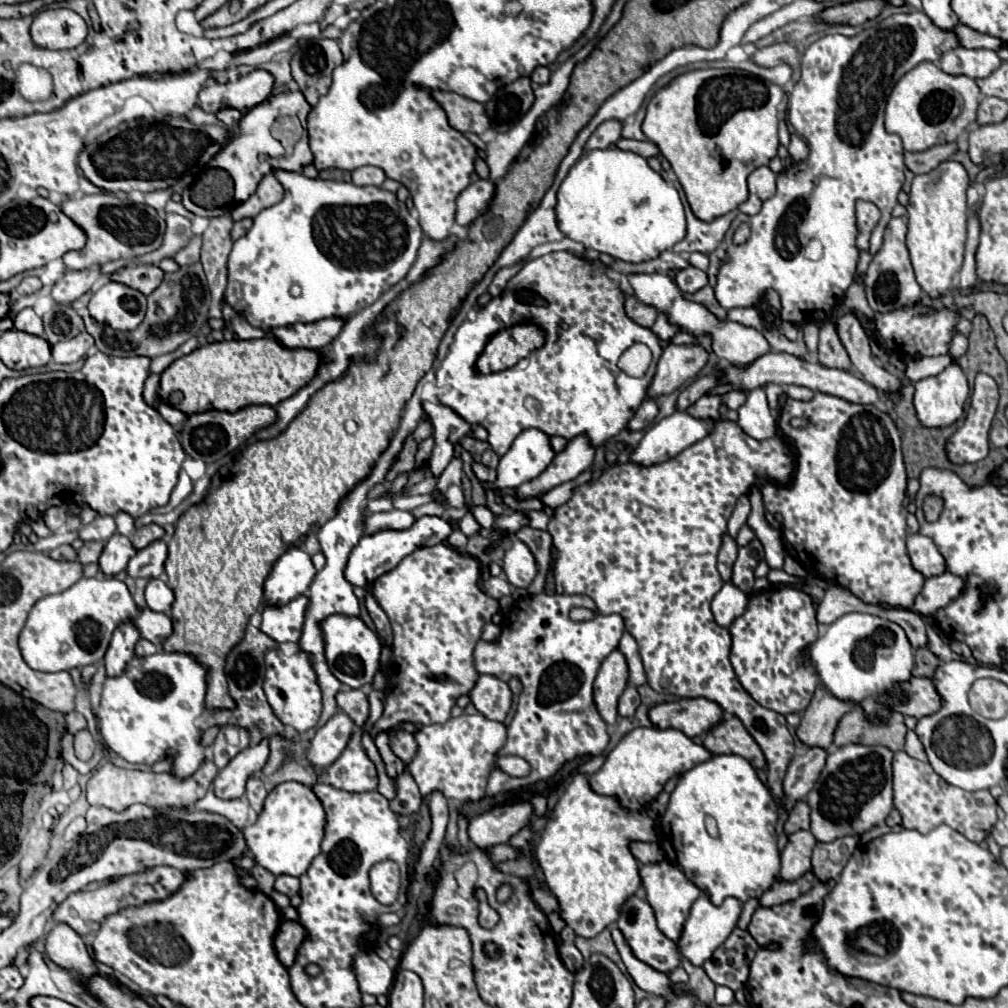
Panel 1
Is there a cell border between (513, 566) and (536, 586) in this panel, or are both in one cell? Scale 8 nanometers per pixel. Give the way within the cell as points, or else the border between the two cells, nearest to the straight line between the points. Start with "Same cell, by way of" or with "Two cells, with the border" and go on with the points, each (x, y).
Two cells, with the border (515, 536), (525, 544), (528, 544), (529, 550), (531, 550), (537, 561), (538, 572), (536, 578), (529, 584), (527, 589)

